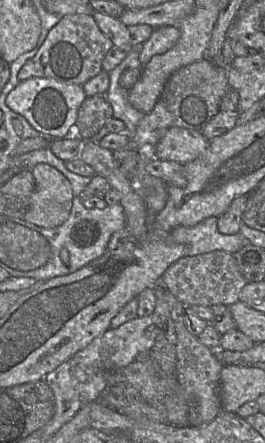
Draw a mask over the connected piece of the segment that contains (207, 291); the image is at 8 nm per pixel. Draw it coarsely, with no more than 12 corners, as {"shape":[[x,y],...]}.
{"shape":[[233,254],[184,256],[160,285],[186,307],[239,300]]}

